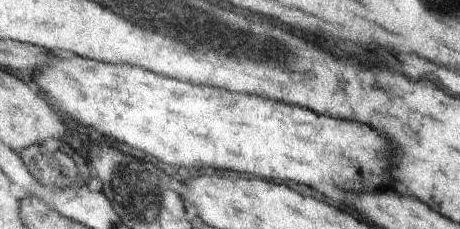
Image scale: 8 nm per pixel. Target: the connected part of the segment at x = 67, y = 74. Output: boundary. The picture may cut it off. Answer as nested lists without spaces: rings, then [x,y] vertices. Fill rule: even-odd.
[[[79,55],[55,61],[53,65],[43,69],[43,75],[39,79],[35,79],[36,88],[47,91],[50,101],[59,113],[65,113],[67,118],[71,117],[85,127],[93,127],[103,135],[123,141],[169,165],[231,169],[237,173],[249,173],[265,179],[293,181],[297,185],[307,187],[315,187],[321,183],[343,191],[365,190],[365,185],[371,183],[373,189],[383,191],[387,177],[387,191],[397,191],[397,181],[393,181],[391,173],[395,147],[385,135],[381,135],[369,125],[317,115],[315,111],[273,99],[263,99],[257,95],[245,95],[227,89],[217,89],[211,85],[193,85],[187,81],[161,77],[141,67],[109,65],[101,61],[97,63]],[[59,83],[67,85],[67,91],[59,89]]]

